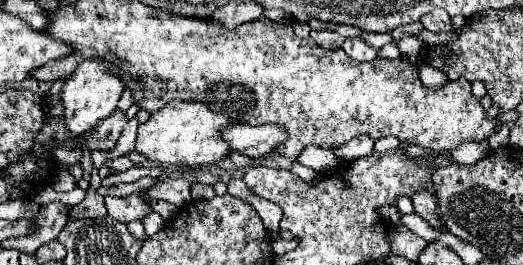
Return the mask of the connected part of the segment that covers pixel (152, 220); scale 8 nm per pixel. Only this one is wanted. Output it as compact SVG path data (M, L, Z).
M148 213L148 215L144 215L142 217L142 225L146 227L146 233L148 233L148 237L152 237L156 231L160 231L162 229L162 225L164 225L164 219L158 215L158 213Z

